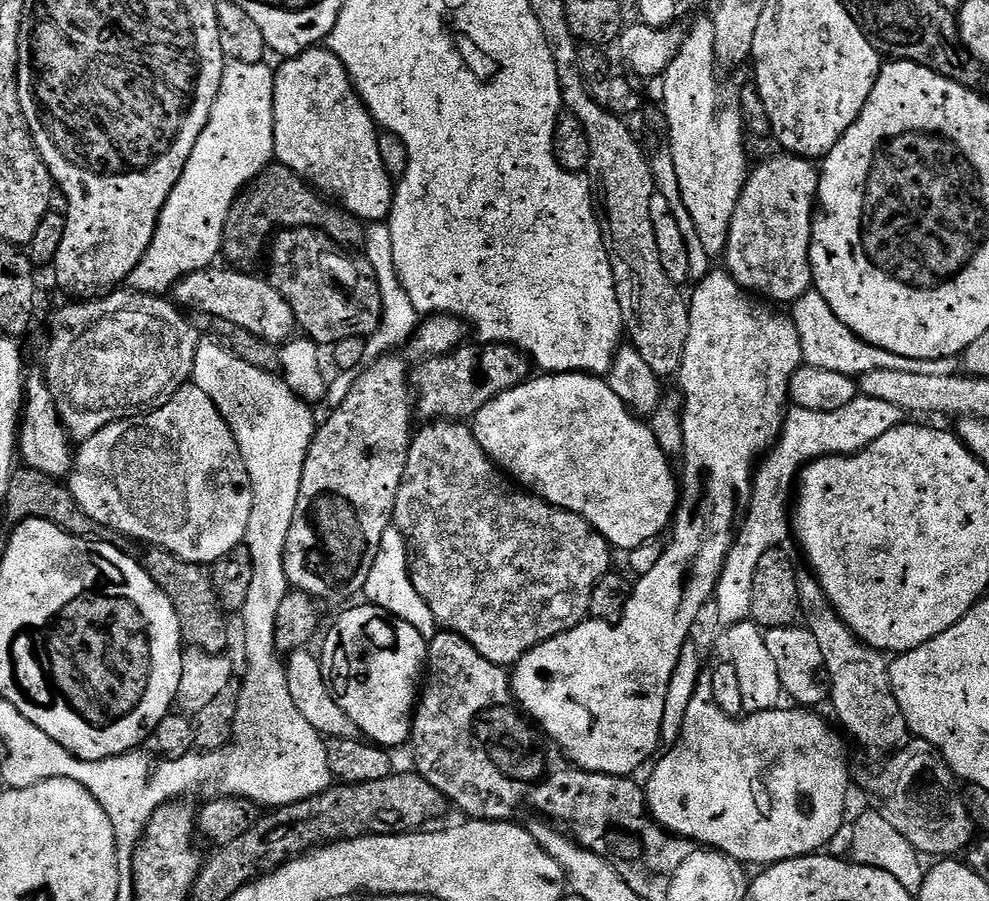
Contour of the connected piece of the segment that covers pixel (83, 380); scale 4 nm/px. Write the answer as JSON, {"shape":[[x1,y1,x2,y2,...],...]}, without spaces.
{"shape":[[113,290,99,298,68,303,72,304,66,305,52,320,52,337,48,340,42,375,48,381,60,421,73,441,89,440,98,430,114,422,130,420,159,408,170,402,183,384,191,381,194,354,202,337,191,319,171,299,145,292]]}

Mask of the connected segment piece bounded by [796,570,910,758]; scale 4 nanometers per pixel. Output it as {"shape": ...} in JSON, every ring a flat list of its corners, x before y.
{"shape":[[801,571,796,581,802,620,810,630,810,634,814,634,814,638,818,641,818,650,822,650,824,672,827,683,830,685,830,705,832,704,833,710,836,711,837,718,844,723,843,731,849,737,852,735,872,756,887,758,901,751,905,747,904,743,910,740,910,733,906,718,902,714,902,706,898,706,898,698,894,698,894,690,888,673,889,657,885,653,877,652,868,644,863,644,850,630,850,626,842,622,842,618,832,609,832,603,826,598,822,586,816,581,811,571]]}

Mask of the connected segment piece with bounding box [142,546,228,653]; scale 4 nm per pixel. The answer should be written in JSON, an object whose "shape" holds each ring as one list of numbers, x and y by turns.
{"shape":[[152,546,147,551,148,553,142,556,144,569,176,608,183,643,207,652,223,653,228,644,228,632,224,629,226,613,221,608,220,599,212,585,211,571,203,564,185,562,172,552,167,552,165,548]]}

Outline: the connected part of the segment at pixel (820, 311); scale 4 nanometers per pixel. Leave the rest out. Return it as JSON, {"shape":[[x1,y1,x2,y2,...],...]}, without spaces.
{"shape":[[809,290,806,295,796,300,791,305,790,315,798,330,799,340,802,342,803,363,818,369,831,370,853,378,864,376,872,370,899,370,909,371,910,374,938,374,939,376,957,375,958,364,953,358,907,358,865,342,845,323,842,323,820,292,815,290]]}

